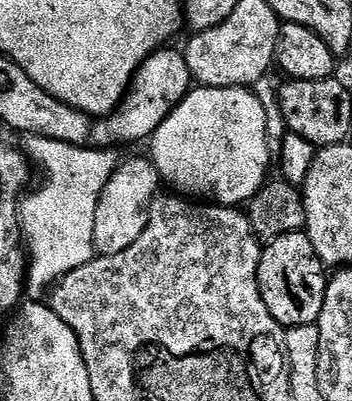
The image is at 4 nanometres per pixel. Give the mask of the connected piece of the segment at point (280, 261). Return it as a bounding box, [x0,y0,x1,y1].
[258,232,327,328]

